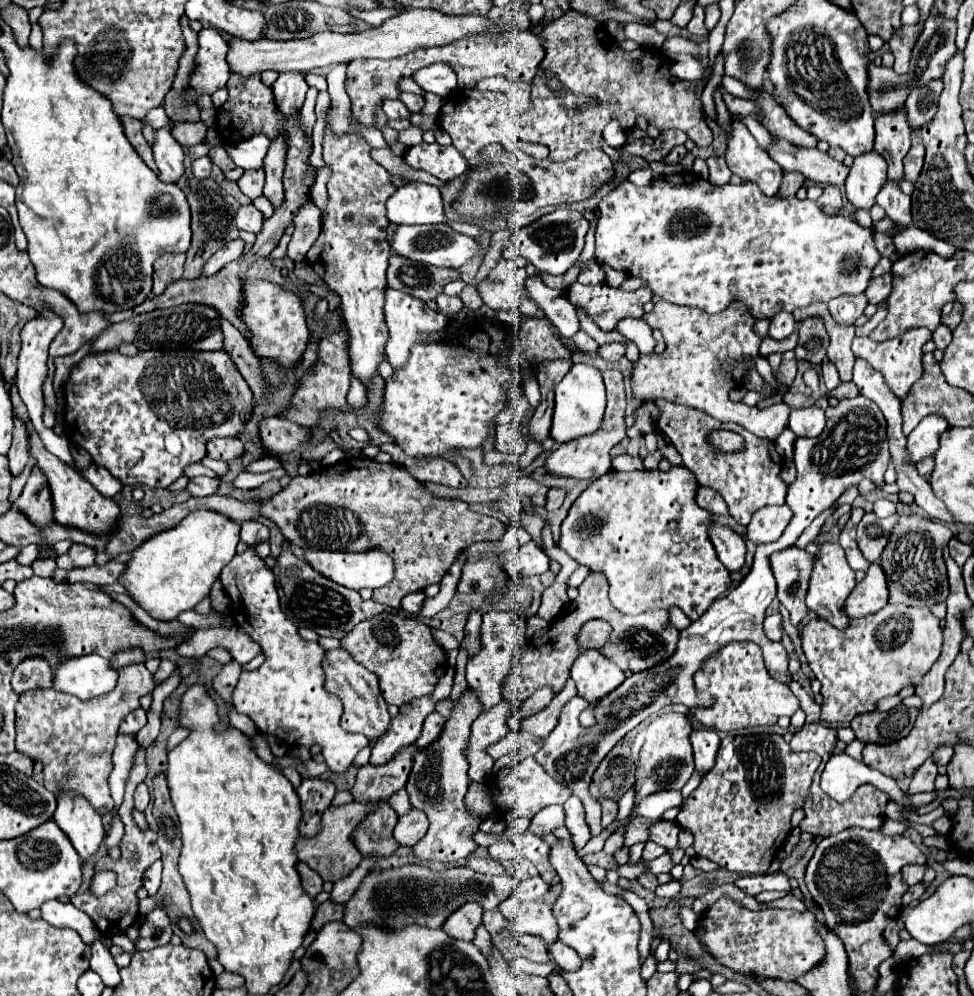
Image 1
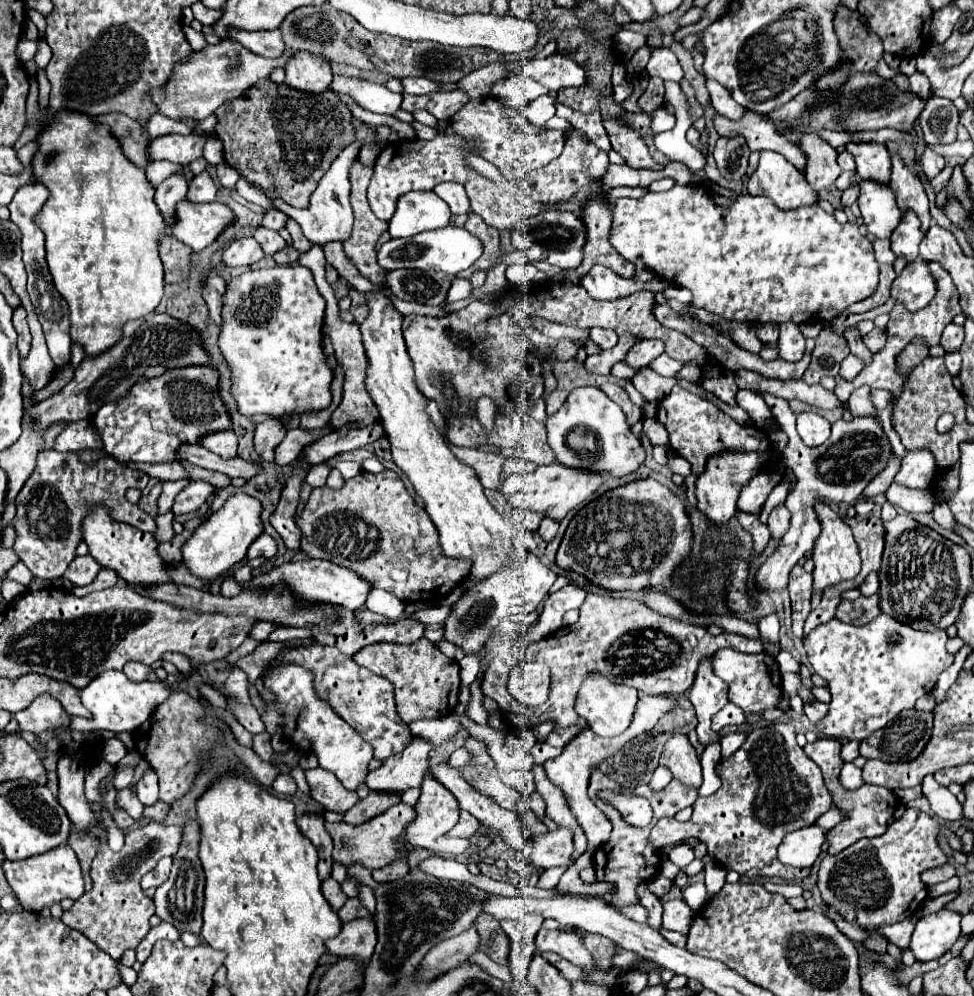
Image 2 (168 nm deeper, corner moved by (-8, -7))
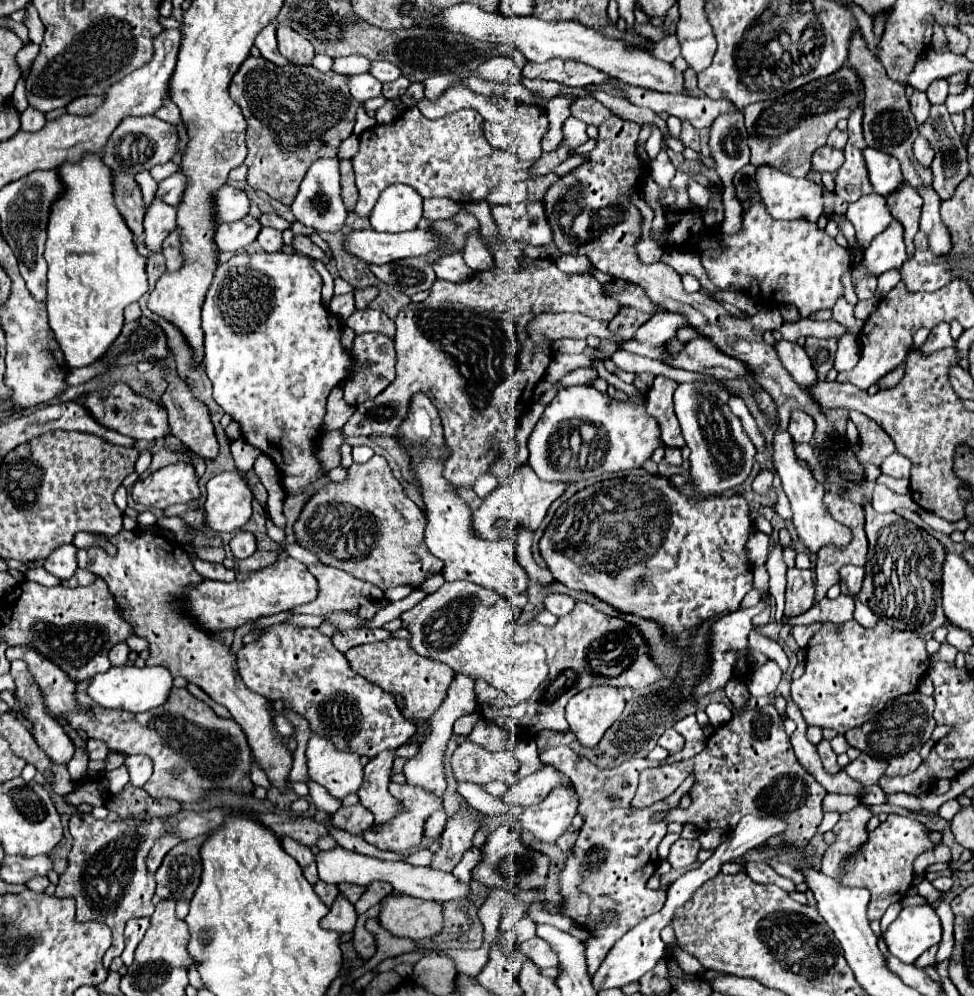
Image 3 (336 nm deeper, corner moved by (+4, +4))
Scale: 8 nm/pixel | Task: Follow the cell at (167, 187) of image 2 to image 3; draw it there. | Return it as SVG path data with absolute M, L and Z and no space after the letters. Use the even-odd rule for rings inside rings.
M155 198L145 216L143 228L145 228L147 250L151 254L157 254L161 250L161 242L165 240L165 236L171 230L175 230L175 208L167 206L163 202L157 202L157 198Z

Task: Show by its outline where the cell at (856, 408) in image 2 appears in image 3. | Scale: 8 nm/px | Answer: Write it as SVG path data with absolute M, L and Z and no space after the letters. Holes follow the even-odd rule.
M851 416L851 420L857 426L859 442L861 442L859 450L857 450L859 462L881 466L883 458L887 458L889 454L895 452L893 440L885 434L885 430L877 422L873 422L867 416Z

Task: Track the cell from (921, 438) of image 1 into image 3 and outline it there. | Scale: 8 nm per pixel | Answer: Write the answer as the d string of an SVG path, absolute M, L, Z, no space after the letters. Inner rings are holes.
M899 452L887 456L881 464L881 472L893 478L909 478L909 470L911 470L911 462L903 458Z

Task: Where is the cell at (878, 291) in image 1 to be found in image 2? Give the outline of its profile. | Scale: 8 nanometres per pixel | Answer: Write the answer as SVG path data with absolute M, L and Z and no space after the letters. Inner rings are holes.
M915 259L895 277L891 285L891 299L903 303L909 311L923 309L935 295L935 281L931 281L931 271L925 259Z

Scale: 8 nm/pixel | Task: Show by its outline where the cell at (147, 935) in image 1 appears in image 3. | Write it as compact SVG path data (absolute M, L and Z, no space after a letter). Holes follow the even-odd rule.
M135 918L135 920L127 922L127 926L125 926L125 950L121 954L121 960L125 966L131 966L133 952L135 952L137 944L141 942L147 926L149 926L149 918Z

